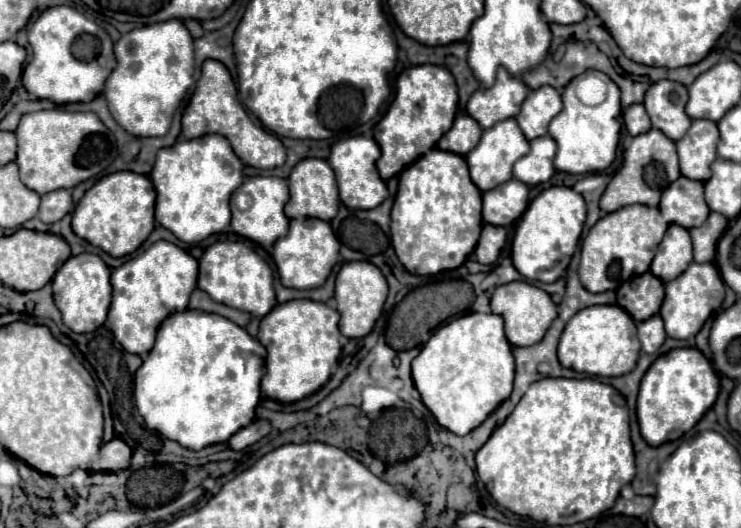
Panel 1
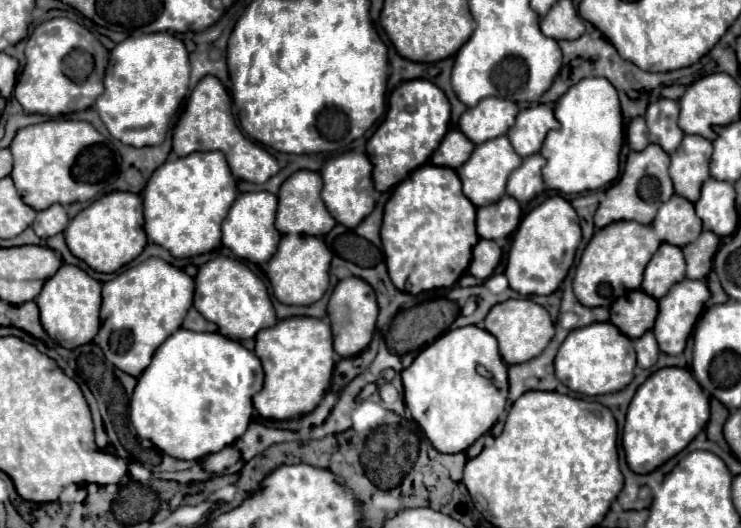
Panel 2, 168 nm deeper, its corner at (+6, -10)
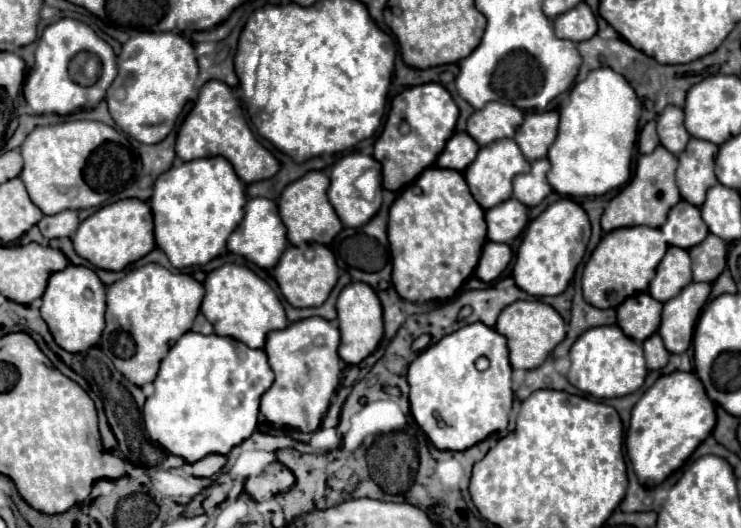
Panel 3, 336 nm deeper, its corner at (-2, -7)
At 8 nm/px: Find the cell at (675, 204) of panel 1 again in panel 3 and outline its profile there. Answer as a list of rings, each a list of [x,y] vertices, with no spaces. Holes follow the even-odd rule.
[[[680,201],[670,209],[668,219],[660,229],[668,245],[680,249],[690,249],[696,243],[702,243],[708,235],[708,227],[700,217],[700,209],[686,201]]]

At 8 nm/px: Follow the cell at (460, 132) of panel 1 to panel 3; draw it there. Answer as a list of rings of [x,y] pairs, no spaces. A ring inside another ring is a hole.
[[[456,133],[452,139],[446,143],[442,155],[438,157],[436,165],[444,169],[454,169],[454,171],[464,171],[472,159],[476,159],[478,153],[478,143],[468,135],[468,133]]]

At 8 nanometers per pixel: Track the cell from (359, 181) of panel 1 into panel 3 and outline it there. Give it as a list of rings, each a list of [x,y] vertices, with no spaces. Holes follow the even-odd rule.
[[[348,153],[330,171],[328,199],[346,227],[362,227],[380,209],[382,199],[366,201],[354,187],[354,181],[368,169],[380,169],[380,163],[362,153]]]

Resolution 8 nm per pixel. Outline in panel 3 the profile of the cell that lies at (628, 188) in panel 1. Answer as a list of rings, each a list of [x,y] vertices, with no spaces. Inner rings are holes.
[[[658,145],[650,155],[640,155],[636,163],[634,179],[614,199],[610,199],[608,207],[604,209],[602,215],[604,233],[610,233],[620,227],[634,227],[634,225],[662,227],[664,219],[668,217],[668,211],[680,201],[680,193],[674,181],[676,167],[678,167],[678,159],[662,145]]]

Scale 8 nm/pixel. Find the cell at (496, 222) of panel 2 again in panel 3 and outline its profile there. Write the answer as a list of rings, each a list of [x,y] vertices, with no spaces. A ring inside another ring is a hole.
[[[508,199],[486,211],[488,241],[510,243],[528,223],[528,209],[518,199]]]

